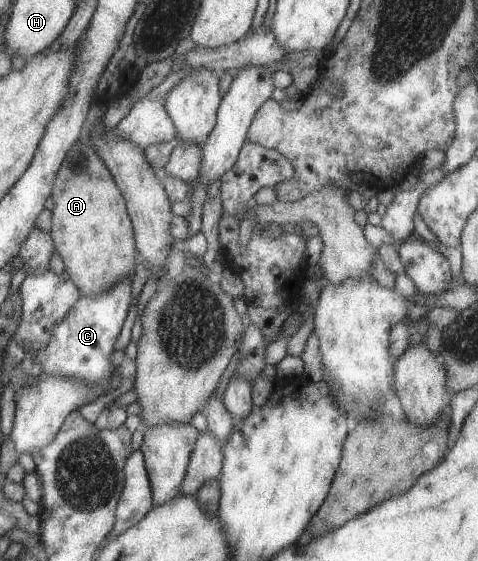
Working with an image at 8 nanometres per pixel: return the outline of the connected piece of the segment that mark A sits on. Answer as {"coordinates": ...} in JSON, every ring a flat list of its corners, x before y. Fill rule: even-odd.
{"coordinates":[[78,139,62,160,50,186,50,198,53,208,50,210,50,238,55,251,63,260,63,268,74,286,80,290,81,296,94,296,110,286,130,278,134,274,134,266,139,262,134,240,134,233,126,205,118,186,110,171,104,166,95,150]]}

